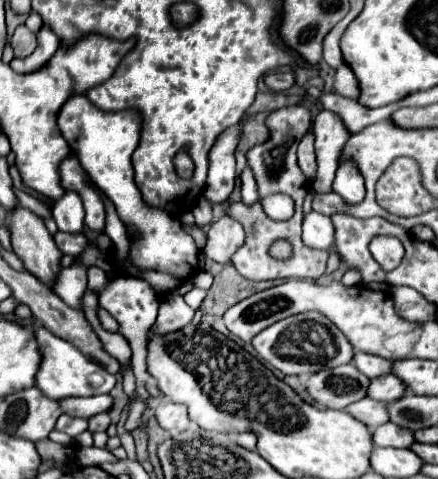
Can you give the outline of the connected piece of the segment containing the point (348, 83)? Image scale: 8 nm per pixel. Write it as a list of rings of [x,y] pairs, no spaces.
[[[343,64],[339,66],[337,74],[335,74],[335,92],[341,96],[349,96],[349,98],[359,98],[359,84],[357,78],[353,76],[353,70]]]

